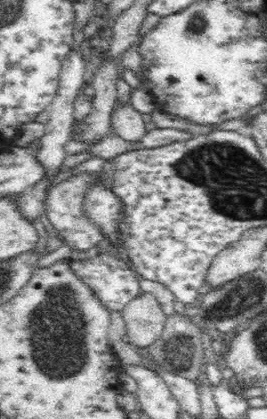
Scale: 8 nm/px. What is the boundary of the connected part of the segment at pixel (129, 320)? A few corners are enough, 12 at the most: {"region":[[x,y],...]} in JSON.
{"region":[[149,292],[122,310],[135,348],[161,338],[167,316]]}

